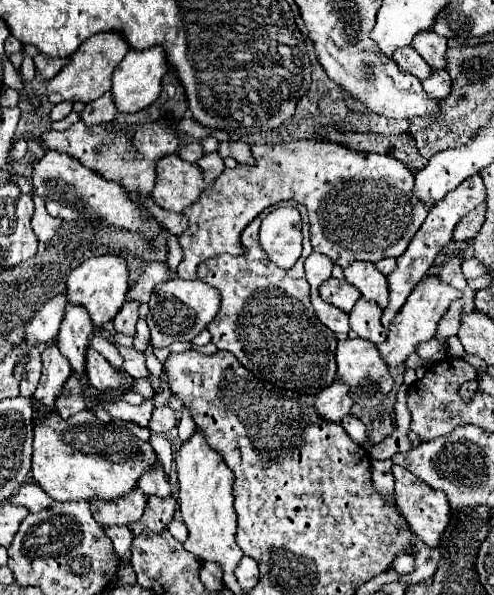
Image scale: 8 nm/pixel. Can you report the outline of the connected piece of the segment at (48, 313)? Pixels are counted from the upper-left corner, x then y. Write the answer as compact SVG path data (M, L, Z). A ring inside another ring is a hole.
M54 295L38 313L36 317L26 325L26 345L32 347L40 341L50 341L58 335L60 323L66 315L66 295Z

